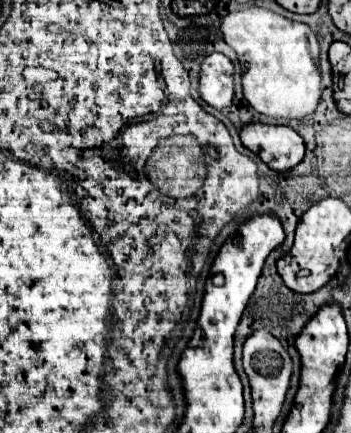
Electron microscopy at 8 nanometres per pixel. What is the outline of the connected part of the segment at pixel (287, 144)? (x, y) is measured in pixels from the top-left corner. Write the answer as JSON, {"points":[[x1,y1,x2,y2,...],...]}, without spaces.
{"points":[[249,124,241,130,241,140,275,172,293,170,305,156,303,138,289,126]]}

